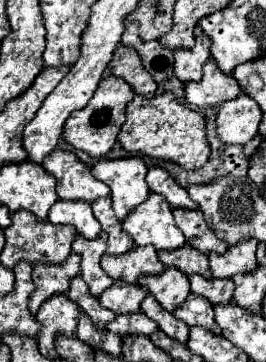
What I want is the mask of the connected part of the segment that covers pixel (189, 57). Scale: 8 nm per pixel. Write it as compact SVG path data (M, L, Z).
M197 32L195 40L197 42L195 42L195 46L191 50L177 50L175 52L173 72L179 78L179 82L183 82L183 84L199 82L201 76L203 76L203 66L211 58L209 56L211 40L203 32Z

